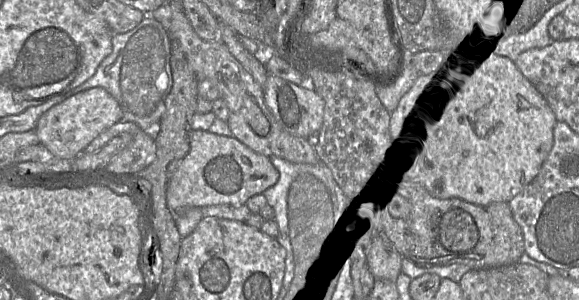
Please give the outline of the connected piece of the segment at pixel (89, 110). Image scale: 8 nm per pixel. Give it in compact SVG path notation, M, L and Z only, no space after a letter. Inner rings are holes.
M93 87L79 92L43 113L35 131L40 143L59 158L75 159L100 133L122 119L118 101L104 88Z

